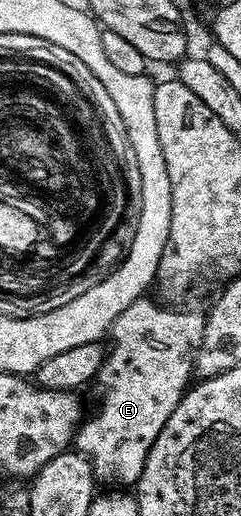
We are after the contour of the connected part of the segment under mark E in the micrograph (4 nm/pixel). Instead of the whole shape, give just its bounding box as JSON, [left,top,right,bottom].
[74,297,203,489]

